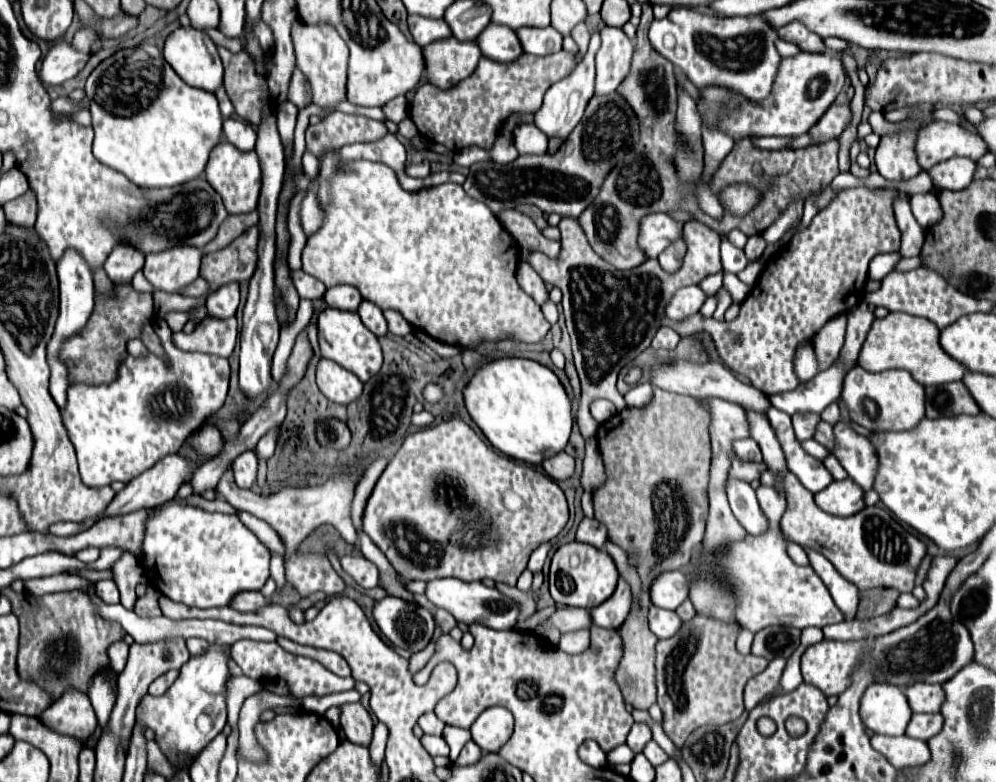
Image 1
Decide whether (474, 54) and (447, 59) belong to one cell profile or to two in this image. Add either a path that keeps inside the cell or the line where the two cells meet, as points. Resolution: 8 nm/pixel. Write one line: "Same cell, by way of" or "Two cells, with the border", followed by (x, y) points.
Same cell, by way of (452, 64)

